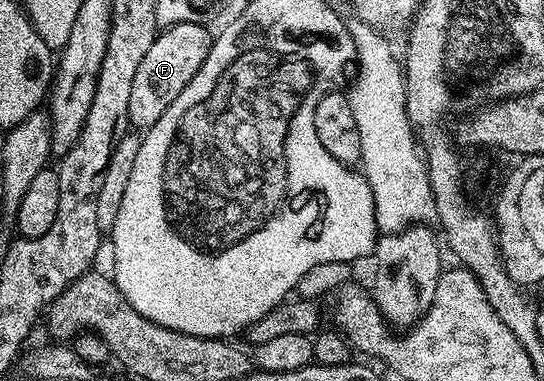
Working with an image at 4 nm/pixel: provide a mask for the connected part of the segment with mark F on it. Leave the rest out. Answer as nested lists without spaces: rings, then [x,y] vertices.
[[[202,21],[175,22],[172,26],[160,29],[155,35],[149,52],[141,59],[133,75],[133,89],[129,96],[129,123],[136,131],[145,132],[161,116],[165,116],[165,108],[185,92],[189,80],[197,76],[201,64],[205,64],[205,56],[209,56],[213,41],[212,31],[203,27]]]

